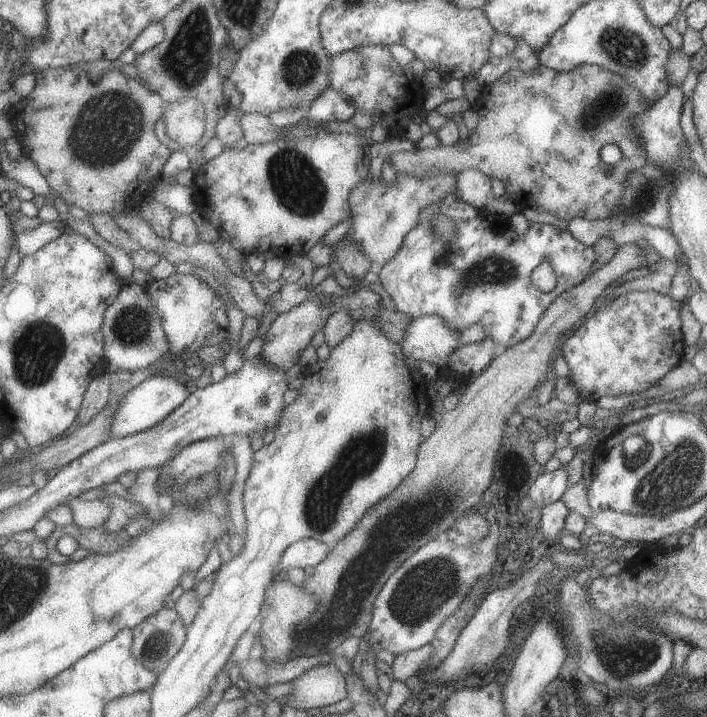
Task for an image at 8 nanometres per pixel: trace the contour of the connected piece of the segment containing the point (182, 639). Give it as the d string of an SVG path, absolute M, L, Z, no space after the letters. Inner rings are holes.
M163 608L134 629L133 655L147 669L169 665L184 648L188 632L175 608Z

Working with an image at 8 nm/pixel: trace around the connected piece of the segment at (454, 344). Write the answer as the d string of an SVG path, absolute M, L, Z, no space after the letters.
M438 315L413 317L406 330L406 336L399 344L404 354L413 361L419 363L426 361L438 367L447 367L449 356L462 346L461 338L459 338L460 333L455 328L451 329Z

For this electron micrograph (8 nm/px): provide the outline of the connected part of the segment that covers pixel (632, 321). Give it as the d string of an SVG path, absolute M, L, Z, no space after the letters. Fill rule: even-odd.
M627 292L611 303L599 302L596 312L571 330L560 348L569 367L567 378L585 402L595 403L602 396L640 393L657 385L658 381L682 361L684 343L680 332L678 308L680 303L666 295L648 292Z

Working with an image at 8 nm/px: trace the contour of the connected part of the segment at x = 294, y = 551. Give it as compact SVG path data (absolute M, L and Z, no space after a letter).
M314 539L295 542L284 553L280 569L298 567L300 569L317 567L330 554L331 548Z

